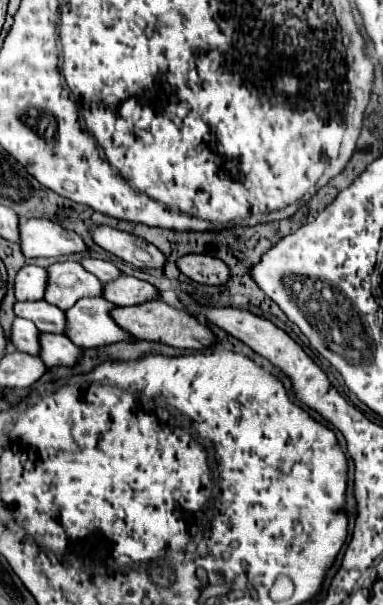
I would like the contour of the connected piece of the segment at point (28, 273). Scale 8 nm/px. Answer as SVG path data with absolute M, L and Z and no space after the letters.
M26 265L16 275L16 299L18 301L40 301L46 291L46 269Z

